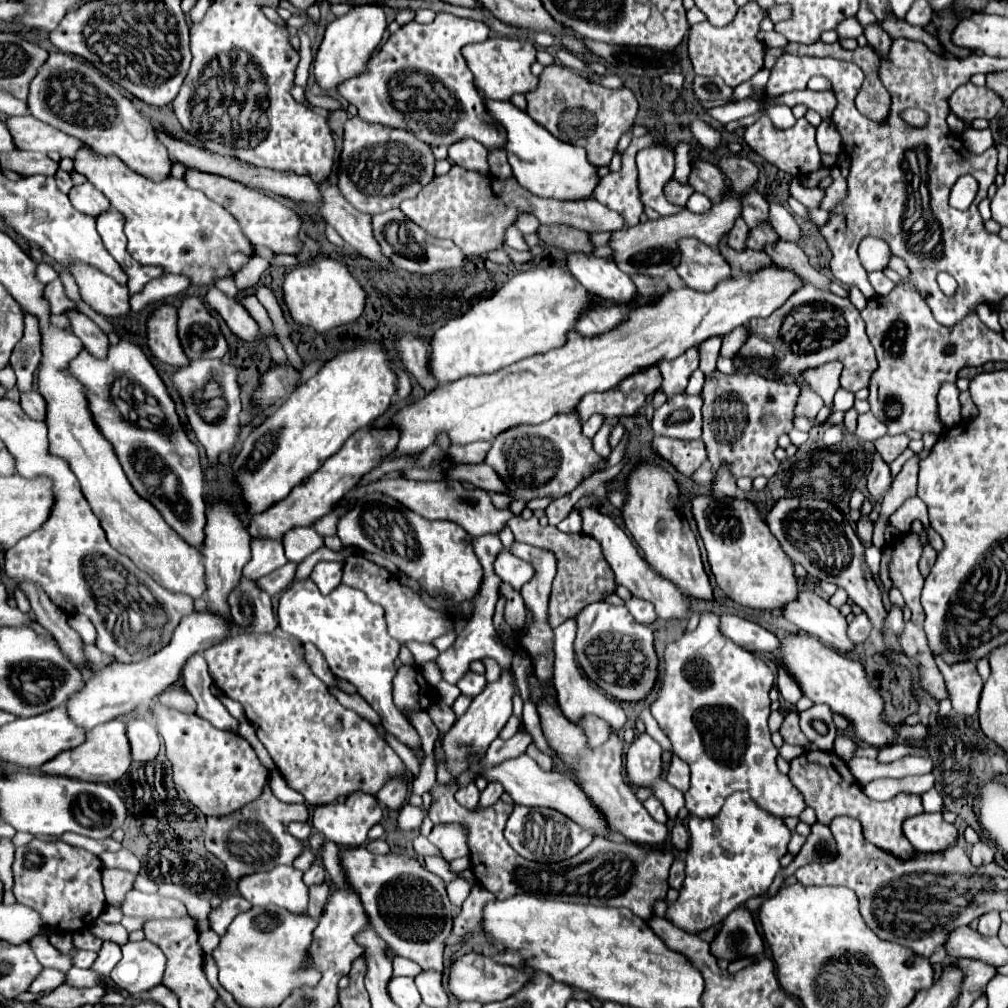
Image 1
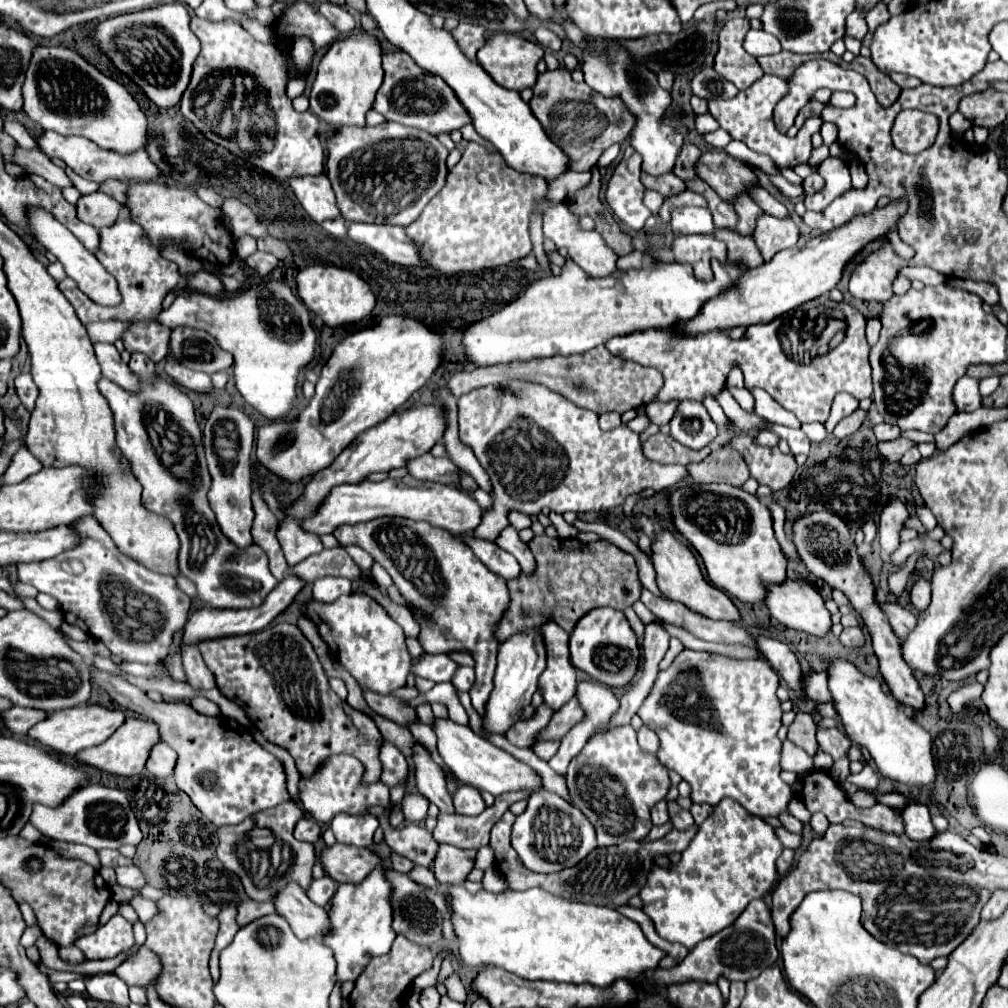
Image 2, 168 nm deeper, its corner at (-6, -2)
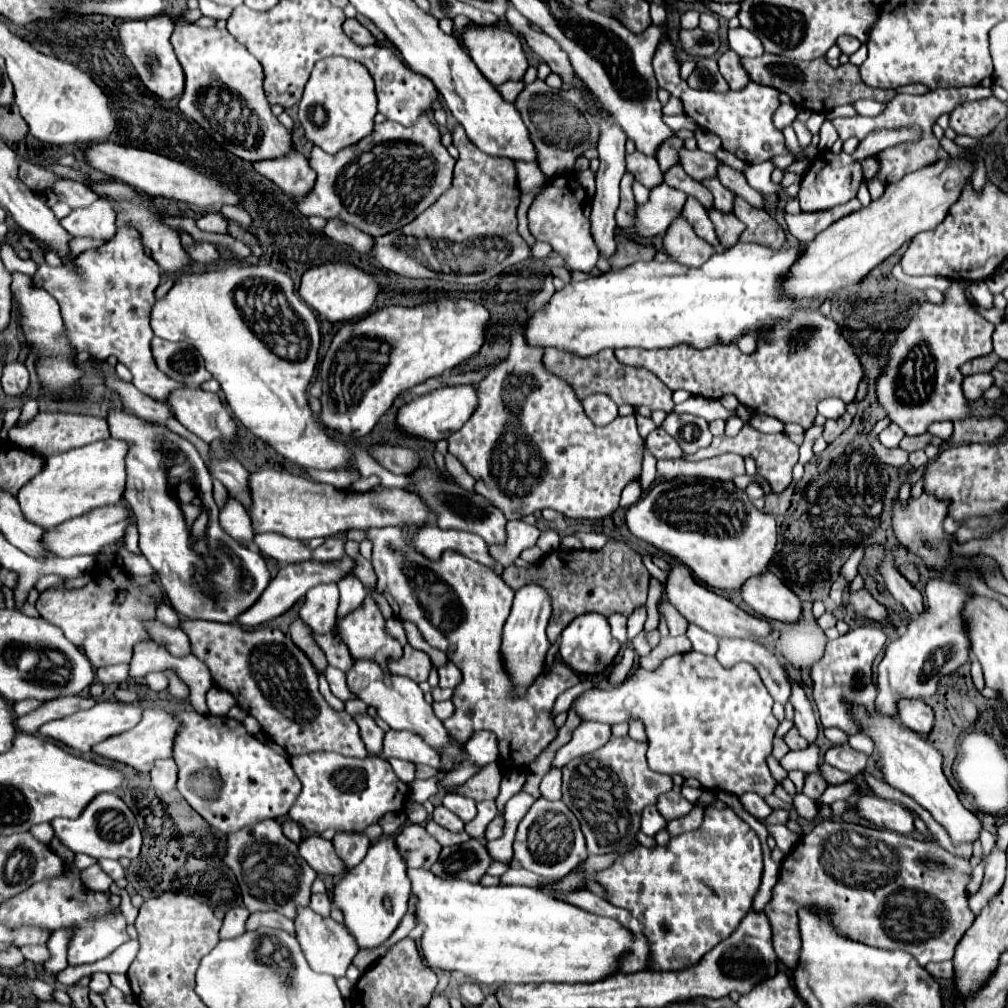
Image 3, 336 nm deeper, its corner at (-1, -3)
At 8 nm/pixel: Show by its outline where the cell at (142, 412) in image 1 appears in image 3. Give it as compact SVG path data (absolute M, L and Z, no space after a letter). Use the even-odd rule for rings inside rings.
M123 407L109 411L107 423L111 429L111 437L121 439L129 445L129 451L125 455L125 499L133 515L137 517L139 549L155 567L157 579L173 609L185 619L233 623L239 613L249 609L261 597L261 593L269 585L271 575L267 573L269 569L265 565L265 559L257 551L243 547L235 539L227 537L227 533L223 533L217 521L219 507L213 499L211 475L201 455L187 439L171 431L167 425L141 419ZM161 451L185 453L191 467L195 469L195 489L203 489L203 507L209 513L203 547L193 539L191 529L185 523L183 511L169 491L167 471L161 463Z

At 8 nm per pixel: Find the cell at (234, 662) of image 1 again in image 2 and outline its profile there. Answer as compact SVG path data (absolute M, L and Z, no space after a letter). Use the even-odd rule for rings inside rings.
M272 624L260 632L254 634L244 634L244 636L222 636L222 638L212 638L204 640L198 644L200 654L210 668L210 672L216 676L218 690L228 698L240 704L252 724L262 732L262 736L282 748L286 748L292 758L296 760L296 766L300 774L312 774L316 768L332 754L352 754L358 758L364 768L364 782L372 784L380 780L380 744L382 744L382 734L374 720L366 716L364 712L358 712L350 708L346 702L342 702L328 686L328 676L322 670L322 664L312 648L312 644L306 640L306 636L298 630L294 624Z

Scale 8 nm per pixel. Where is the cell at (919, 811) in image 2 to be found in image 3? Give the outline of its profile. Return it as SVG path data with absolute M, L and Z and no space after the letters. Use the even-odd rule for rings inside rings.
M861 795L857 799L857 809L859 809L861 817L865 817L871 827L891 829L901 835L909 835L915 831L913 813L895 801Z

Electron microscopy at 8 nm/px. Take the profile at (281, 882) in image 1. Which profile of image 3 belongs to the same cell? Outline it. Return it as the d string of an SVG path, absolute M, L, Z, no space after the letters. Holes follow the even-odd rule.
M299 907L297 915L295 915L295 937L301 945L301 951L305 953L307 963L311 965L313 971L319 973L329 973L335 979L343 977L347 971L347 965L353 961L355 957L355 939L351 937L351 933L347 933L347 927L333 921L331 917L323 917L317 915L315 911L311 911L309 907Z

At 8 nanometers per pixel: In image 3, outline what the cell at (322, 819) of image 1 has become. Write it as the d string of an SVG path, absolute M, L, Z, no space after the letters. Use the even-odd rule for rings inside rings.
M341 831L341 833L335 833L333 845L335 845L335 851L339 853L339 857L343 859L343 863L347 865L347 869L353 869L355 865L359 865L359 861L363 861L371 841L363 833Z

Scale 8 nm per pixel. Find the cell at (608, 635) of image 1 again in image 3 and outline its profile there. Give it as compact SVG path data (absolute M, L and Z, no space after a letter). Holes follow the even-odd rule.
M585 613L583 617L575 617L575 621L567 625L567 629L561 633L561 639L559 639L559 655L563 663L569 665L573 671L587 673L587 675L601 673L605 671L605 667L613 665L619 649L621 649L621 643L611 635L611 625L607 617L599 613Z

